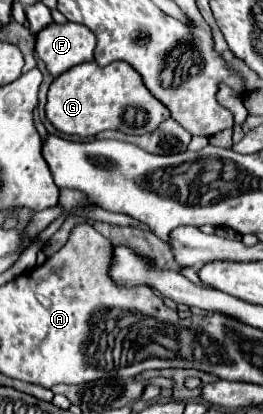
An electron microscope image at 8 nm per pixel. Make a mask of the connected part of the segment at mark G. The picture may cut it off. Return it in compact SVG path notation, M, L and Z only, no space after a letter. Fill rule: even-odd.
M117 60L105 68L95 62L83 62L57 76L49 86L45 116L63 134L93 138L103 130L119 130L125 134L153 132L169 118L169 110L149 94L141 76L127 62Z

